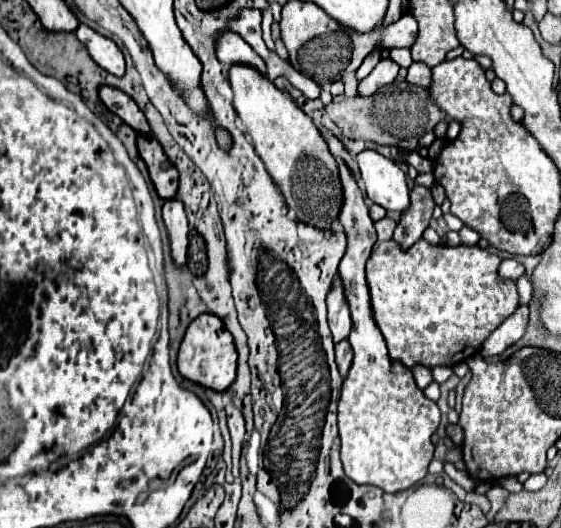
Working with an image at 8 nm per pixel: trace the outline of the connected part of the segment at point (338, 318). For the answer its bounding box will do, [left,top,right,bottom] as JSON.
[326,275,352,341]

